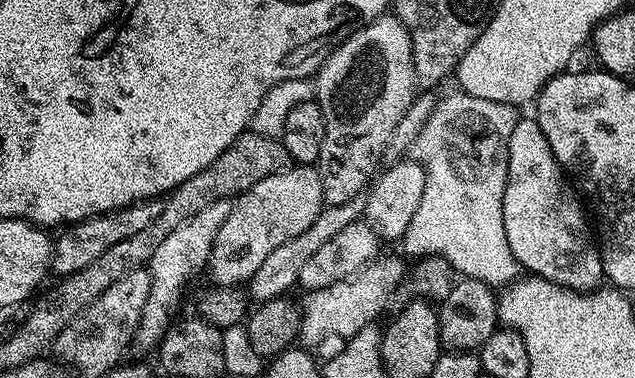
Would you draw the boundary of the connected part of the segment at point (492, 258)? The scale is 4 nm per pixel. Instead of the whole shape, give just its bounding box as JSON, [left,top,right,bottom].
[403,90,518,289]

